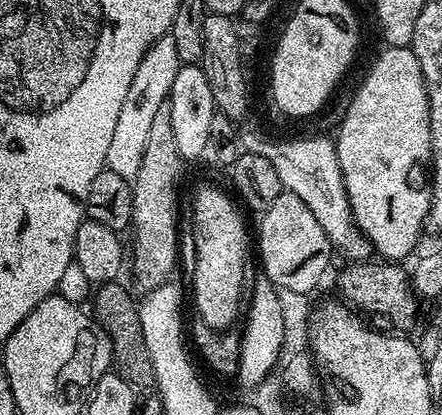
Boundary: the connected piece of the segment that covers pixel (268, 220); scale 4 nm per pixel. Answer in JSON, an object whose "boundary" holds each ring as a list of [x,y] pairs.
{"boundary":[[[281,190],[259,219],[258,263],[260,255],[259,266],[262,271],[277,289],[294,290],[302,294],[314,292],[320,278],[328,271],[328,262],[334,258],[330,241],[326,233],[322,233],[322,225],[318,225],[314,213],[310,213],[310,208],[299,197],[294,197],[294,193]]]}

